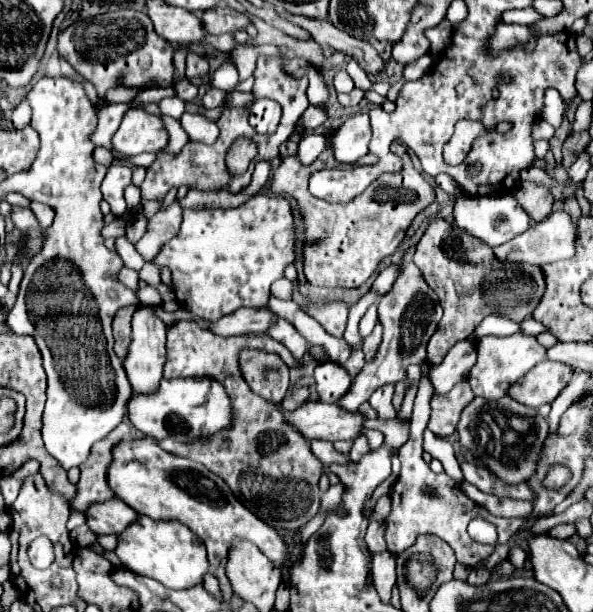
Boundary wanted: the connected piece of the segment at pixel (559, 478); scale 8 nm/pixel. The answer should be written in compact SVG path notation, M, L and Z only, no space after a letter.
M553 465L553 467L547 471L547 475L545 475L545 479L543 479L543 485L545 485L547 489L559 489L559 487L563 487L569 479L571 479L571 471L569 471L565 465Z

